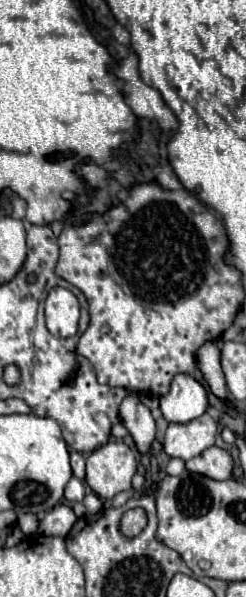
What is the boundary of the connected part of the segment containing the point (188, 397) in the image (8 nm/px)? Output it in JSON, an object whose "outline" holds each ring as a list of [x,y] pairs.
{"outline":[[[176,375],[172,387],[160,397],[160,411],[168,423],[188,423],[208,407],[206,389],[192,375]]]}

